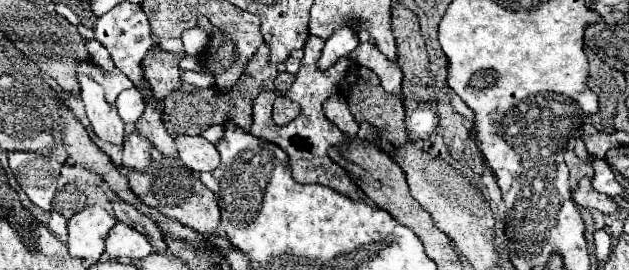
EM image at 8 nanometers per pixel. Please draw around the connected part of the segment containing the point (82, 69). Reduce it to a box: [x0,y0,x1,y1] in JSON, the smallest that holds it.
[78,63,134,147]

